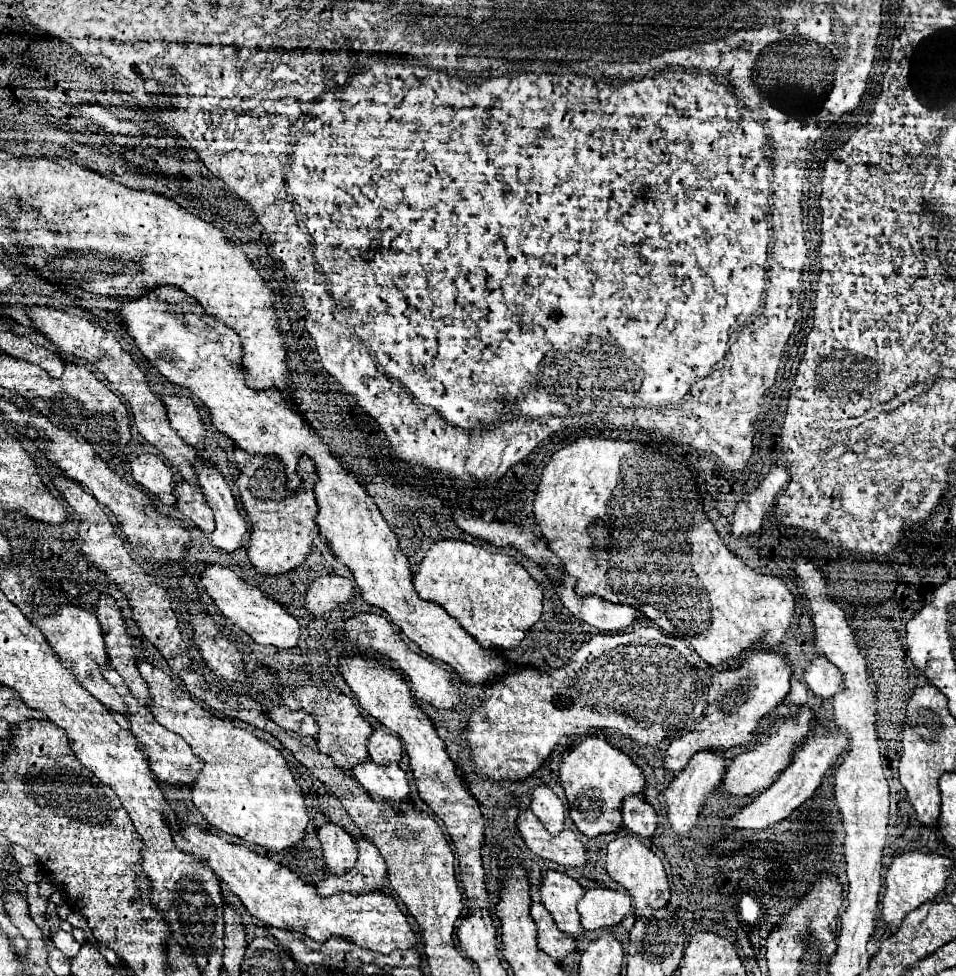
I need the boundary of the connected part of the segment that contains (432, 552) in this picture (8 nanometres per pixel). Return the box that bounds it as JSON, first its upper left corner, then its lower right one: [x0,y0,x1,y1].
[413,539,543,649]

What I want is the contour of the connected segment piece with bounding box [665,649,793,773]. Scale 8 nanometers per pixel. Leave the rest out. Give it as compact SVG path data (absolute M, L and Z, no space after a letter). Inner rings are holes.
M747 651L743 663L737 669L719 671L711 677L709 689L707 689L707 709L705 709L705 721L697 723L697 727L691 733L685 733L671 741L667 753L665 753L665 769L679 773L685 769L689 757L701 749L713 749L715 743L723 745L725 749L747 745L759 735L761 721L783 703L783 699L789 693L793 677L793 667L789 661L785 661L783 655L777 651ZM703 739L715 739L713 743L703 743Z

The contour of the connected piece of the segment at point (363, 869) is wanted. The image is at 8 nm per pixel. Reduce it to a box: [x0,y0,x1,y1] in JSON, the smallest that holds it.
[317,837,387,895]

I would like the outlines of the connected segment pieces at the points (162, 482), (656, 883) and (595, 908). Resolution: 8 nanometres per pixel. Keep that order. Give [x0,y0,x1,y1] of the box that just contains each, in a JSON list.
[[131,453,175,505],[607,837,669,919],[577,889,631,931]]

